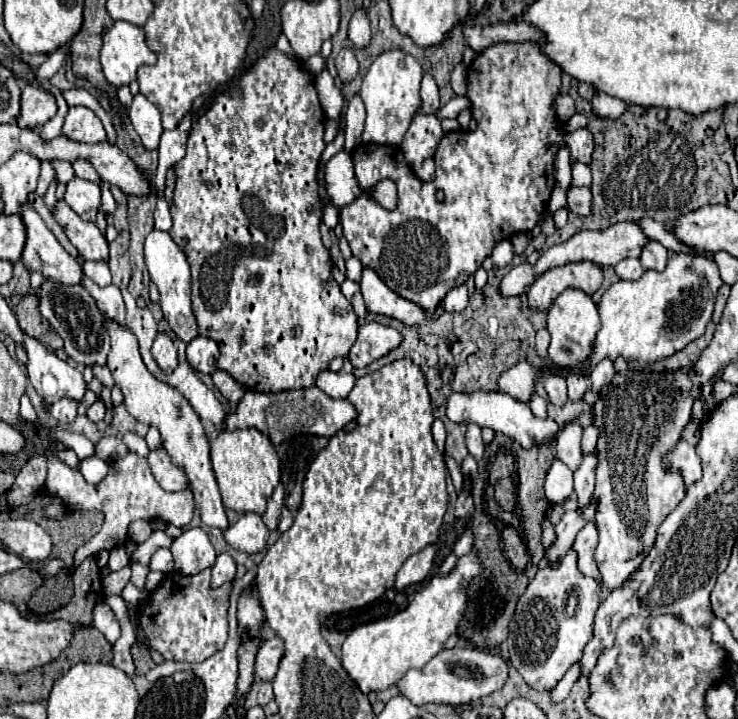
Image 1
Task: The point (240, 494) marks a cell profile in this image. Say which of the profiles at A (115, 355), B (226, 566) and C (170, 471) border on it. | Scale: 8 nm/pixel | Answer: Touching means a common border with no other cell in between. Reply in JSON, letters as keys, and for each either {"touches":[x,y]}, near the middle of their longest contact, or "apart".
{"A":{"touches":[215,477]},"B":"apart","C":"apart"}

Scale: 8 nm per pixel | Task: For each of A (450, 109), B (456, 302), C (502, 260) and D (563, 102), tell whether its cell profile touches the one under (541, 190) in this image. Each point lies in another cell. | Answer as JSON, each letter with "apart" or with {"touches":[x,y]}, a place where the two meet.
{"A":{"touches":[468,100]},"B":{"touches":[450,290]},"C":{"touches":[496,243]},"D":{"touches":[556,112]}}

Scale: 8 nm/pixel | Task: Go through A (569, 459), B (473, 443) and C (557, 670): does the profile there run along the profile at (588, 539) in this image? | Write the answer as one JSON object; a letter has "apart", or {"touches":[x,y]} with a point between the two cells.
{"A":"apart","B":"apart","C":{"touches":[580,571]}}

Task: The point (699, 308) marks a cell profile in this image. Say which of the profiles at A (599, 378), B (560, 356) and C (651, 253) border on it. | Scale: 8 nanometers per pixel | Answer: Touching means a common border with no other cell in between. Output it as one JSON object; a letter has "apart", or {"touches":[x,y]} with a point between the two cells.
{"A":{"touches":[601,360]},"B":{"touches":[596,335]},"C":{"touches":[659,270]}}

